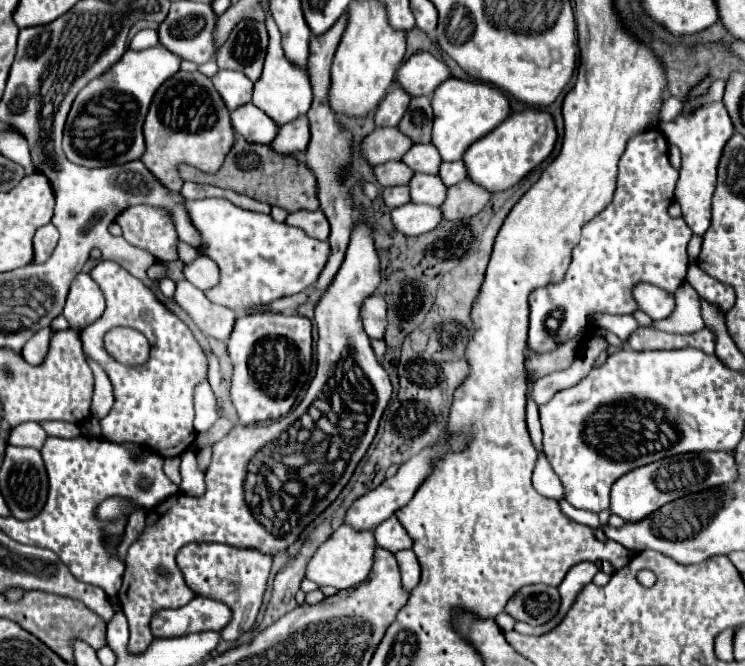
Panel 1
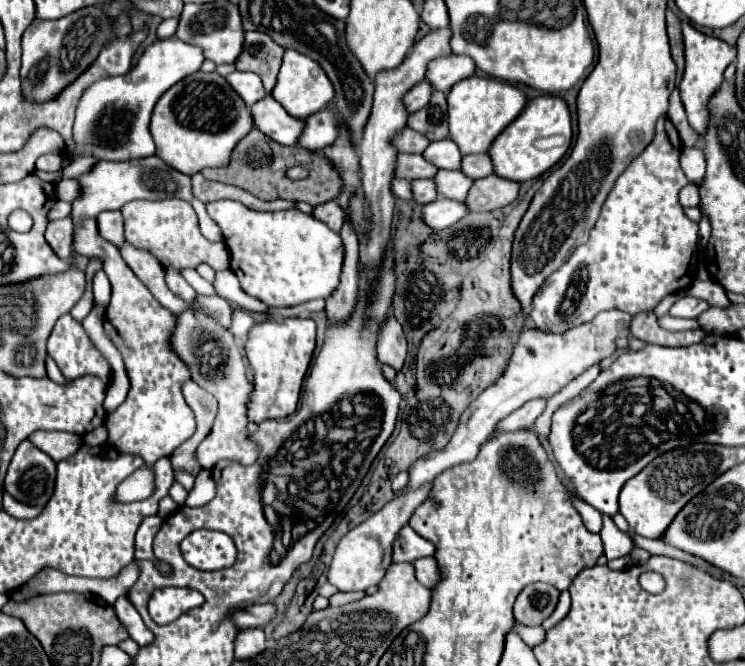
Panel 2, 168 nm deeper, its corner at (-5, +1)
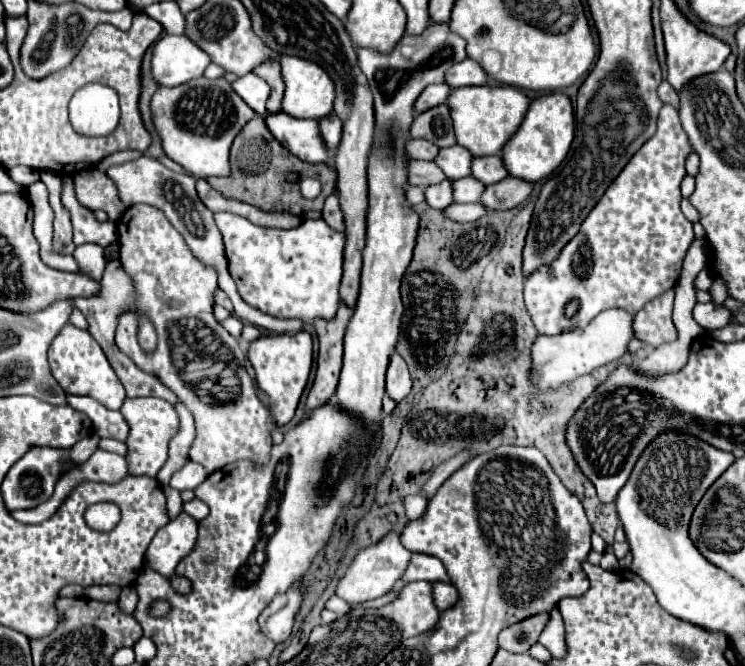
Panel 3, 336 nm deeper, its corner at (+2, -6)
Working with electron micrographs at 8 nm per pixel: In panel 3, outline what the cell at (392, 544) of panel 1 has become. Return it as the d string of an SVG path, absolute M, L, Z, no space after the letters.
M412 554L412 562L402 578L404 582L414 582L414 580L428 580L428 582L444 582L450 584L448 572L444 564L434 558L434 556L424 556L424 554Z

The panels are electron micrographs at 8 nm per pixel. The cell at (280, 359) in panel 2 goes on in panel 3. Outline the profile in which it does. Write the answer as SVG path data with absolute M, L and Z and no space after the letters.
M298 332L294 336L276 334L264 336L250 344L248 360L256 370L256 384L268 394L270 398L270 412L274 414L278 426L292 420L300 396L308 382L308 354L310 354L310 370L312 370L312 338L308 332Z

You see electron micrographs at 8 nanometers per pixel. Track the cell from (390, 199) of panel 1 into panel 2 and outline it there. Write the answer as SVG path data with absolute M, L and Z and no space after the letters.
M417 179L417 181L413 181L411 191L413 191L413 201L419 203L419 205L425 205L425 203L429 203L429 201L433 201L437 197L433 179Z

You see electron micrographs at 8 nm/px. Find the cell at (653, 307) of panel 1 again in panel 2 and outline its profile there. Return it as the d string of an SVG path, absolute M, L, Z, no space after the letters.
M681 297L673 303L673 307L669 309L671 317L683 317L683 319L695 319L701 311L705 311L705 303L701 303L701 299L693 299L693 297Z

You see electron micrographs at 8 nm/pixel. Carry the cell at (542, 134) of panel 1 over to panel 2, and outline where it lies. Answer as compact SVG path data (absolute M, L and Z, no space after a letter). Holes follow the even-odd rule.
M541 95L531 99L525 109L519 113L519 117L505 127L497 139L489 147L489 159L493 161L493 173L509 179L509 181L529 181L539 175L543 175L547 169L551 169L569 149L571 145L571 115L567 109L567 103L553 95ZM561 137L561 145L555 145Z

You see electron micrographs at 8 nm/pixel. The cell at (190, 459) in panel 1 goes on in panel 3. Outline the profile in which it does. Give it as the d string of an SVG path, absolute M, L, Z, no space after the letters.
M194 498L194 500L190 500L190 502L184 504L184 512L188 512L192 518L196 518L200 522L202 518L208 516L208 506L202 500Z

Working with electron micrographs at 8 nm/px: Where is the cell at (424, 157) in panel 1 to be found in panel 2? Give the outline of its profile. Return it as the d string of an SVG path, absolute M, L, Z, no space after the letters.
M449 139L429 143L429 147L423 151L423 157L435 167L443 169L459 169L461 165L461 153L457 151L457 145Z

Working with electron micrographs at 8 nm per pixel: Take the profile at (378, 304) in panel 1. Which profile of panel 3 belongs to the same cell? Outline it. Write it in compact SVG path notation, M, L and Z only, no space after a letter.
M394 352L386 374L386 394L394 402L402 402L410 394L410 390L412 390L412 378L406 368L406 362L402 362L402 356Z

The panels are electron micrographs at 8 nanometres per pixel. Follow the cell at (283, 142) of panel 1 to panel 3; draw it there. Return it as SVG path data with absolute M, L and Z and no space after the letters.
M330 114L328 118L320 120L320 130L322 138L326 138L326 146L330 150L336 150L342 140L342 120L336 114Z

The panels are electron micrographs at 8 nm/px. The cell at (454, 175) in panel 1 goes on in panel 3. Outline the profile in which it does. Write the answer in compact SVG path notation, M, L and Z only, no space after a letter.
M478 156L474 158L472 176L486 184L496 184L508 176L508 170L500 156Z

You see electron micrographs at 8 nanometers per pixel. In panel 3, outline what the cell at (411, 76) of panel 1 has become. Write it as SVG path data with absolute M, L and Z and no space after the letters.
M466 58L458 64L454 64L448 72L446 72L446 82L452 88L460 88L460 86L486 86L488 84L488 74L480 68L480 64L472 58Z

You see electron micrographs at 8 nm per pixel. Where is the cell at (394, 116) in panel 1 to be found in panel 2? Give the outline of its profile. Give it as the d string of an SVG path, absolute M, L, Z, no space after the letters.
M425 81L413 85L413 87L405 93L405 97L403 97L403 105L405 105L407 113L415 113L415 111L419 111L421 107L425 107L425 103L429 103L431 93L433 93L433 89L431 89L429 83L425 83Z

